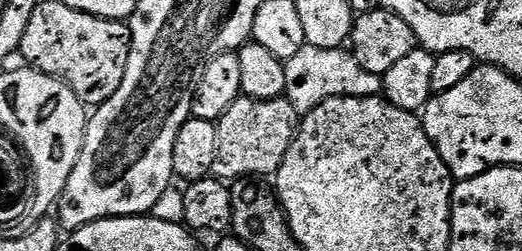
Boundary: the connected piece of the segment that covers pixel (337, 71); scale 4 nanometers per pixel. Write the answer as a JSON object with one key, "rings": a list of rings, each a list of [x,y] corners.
{"rings":[[[305,45],[284,65],[287,74],[285,96],[299,114],[307,114],[331,97],[345,95],[373,98],[383,90],[382,79],[371,74],[352,53],[343,48],[328,49]]]}

